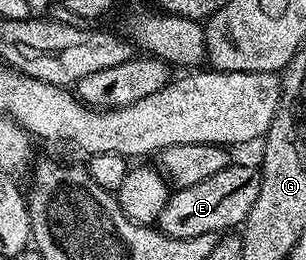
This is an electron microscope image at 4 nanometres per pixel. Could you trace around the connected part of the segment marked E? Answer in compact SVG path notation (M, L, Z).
M257 166L225 167L220 173L208 177L208 181L200 181L200 185L177 188L164 205L156 226L168 237L177 239L200 237L200 233L229 232L245 223L252 205L256 205L261 184L262 173Z

